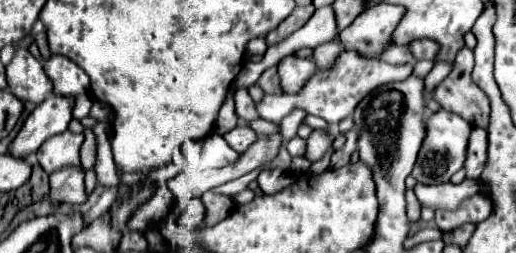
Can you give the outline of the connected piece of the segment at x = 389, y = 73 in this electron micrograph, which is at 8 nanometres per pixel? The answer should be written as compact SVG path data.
M342 51L336 65L328 71L318 69L318 73L315 73L314 77L306 83L306 87L304 87L304 91L300 91L300 95L264 95L264 99L256 105L256 109L262 119L274 121L274 123L280 123L294 109L302 109L310 115L322 117L324 121L328 121L328 125L338 125L342 119L352 115L356 105L370 91L374 91L380 85L392 83L392 81L404 81L408 75L412 75L412 69L414 69L414 63L390 65L380 59L364 59L356 51Z

